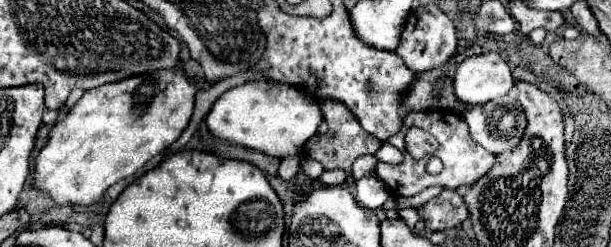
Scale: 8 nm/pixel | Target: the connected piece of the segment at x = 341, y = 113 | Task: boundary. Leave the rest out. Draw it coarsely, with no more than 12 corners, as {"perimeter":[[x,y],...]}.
{"perimeter":[[321,100],[329,130],[303,154],[325,170],[343,170],[375,154],[381,140],[367,134],[339,100]]}

